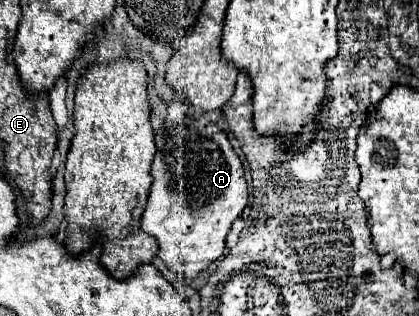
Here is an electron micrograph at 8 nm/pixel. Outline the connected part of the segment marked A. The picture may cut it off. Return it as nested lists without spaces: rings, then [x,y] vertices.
[[[184,116],[180,122],[164,124],[156,130],[156,156],[152,160],[152,188],[142,212],[140,228],[158,240],[158,256],[176,274],[194,280],[202,270],[224,254],[226,234],[242,214],[248,200],[248,184],[240,156],[234,152],[226,132],[204,116]]]

